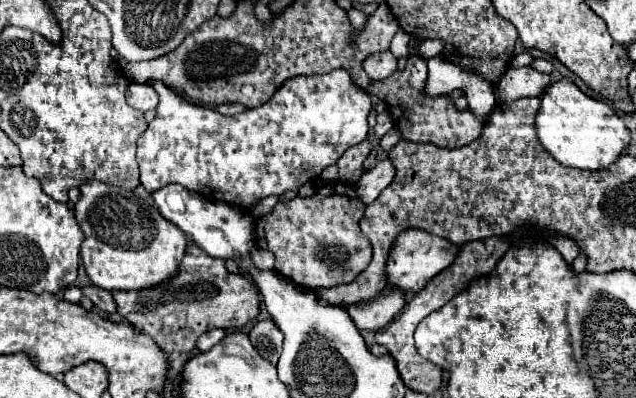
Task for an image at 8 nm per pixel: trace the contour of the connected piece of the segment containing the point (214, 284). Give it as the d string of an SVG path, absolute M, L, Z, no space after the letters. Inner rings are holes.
M194 242L188 244L178 274L168 284L154 286L154 290L122 290L112 296L116 300L116 312L136 330L148 334L168 354L190 352L200 334L212 328L242 328L260 314L260 294L252 278L228 272L224 260L208 256Z

